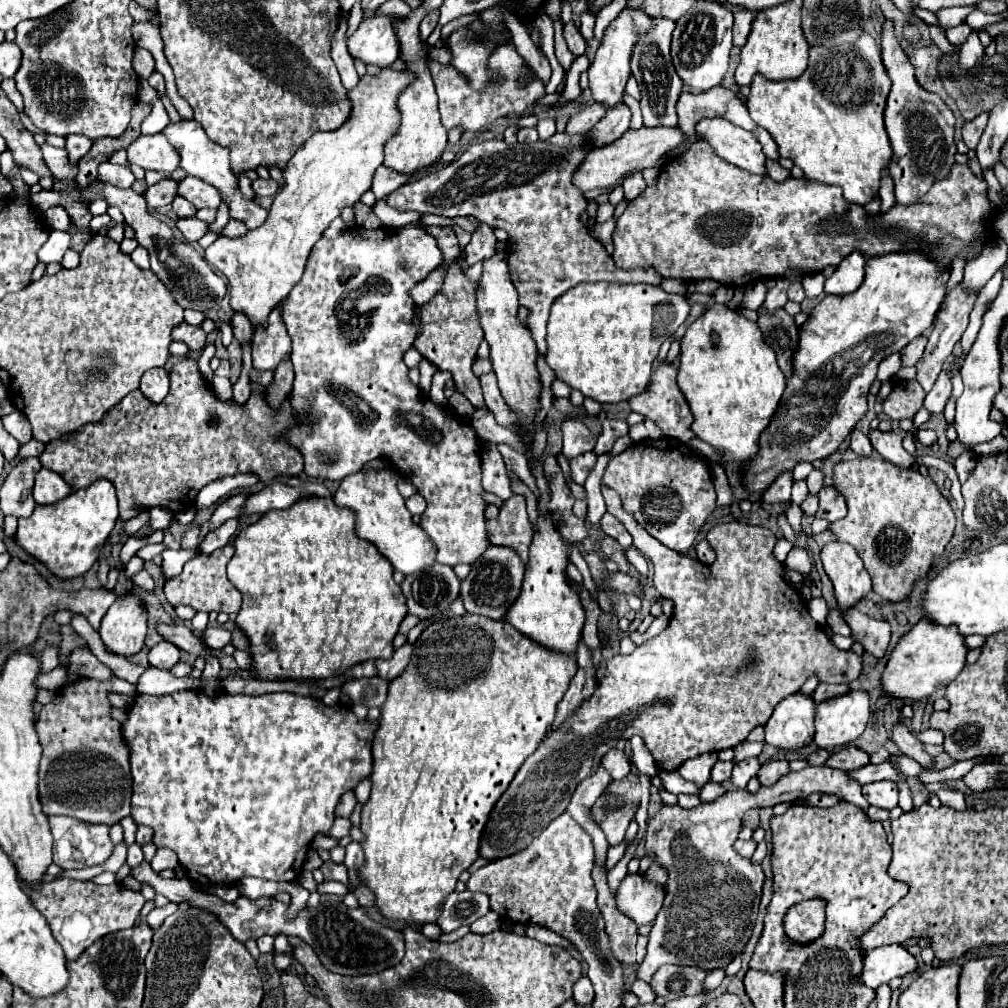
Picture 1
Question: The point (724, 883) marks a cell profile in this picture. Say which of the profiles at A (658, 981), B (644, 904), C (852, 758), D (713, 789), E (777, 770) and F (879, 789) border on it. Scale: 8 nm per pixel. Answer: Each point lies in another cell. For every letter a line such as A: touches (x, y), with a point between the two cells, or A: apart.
A: touches (677, 964)
B: touches (661, 904)
C: touches (836, 768)
D: touches (715, 800)
E: touches (777, 781)
F: touches (864, 795)

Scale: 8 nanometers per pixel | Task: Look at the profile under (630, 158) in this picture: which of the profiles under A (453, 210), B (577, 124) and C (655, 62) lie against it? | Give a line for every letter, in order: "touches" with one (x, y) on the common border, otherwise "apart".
A: touches (573, 174)
B: apart
C: touches (660, 126)

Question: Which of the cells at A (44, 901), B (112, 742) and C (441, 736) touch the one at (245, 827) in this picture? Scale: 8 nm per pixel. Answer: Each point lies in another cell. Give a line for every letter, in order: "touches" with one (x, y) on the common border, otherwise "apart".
A: apart
B: touches (130, 767)
C: touches (371, 749)

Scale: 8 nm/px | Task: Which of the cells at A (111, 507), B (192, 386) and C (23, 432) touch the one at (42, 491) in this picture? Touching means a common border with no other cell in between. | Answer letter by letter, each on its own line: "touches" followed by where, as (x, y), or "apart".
A: touches (55, 502)
B: touches (59, 475)
C: apart

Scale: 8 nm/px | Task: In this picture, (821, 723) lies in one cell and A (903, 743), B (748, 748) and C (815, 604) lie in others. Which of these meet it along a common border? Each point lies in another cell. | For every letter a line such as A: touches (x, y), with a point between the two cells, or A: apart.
A: apart
B: apart
C: apart

